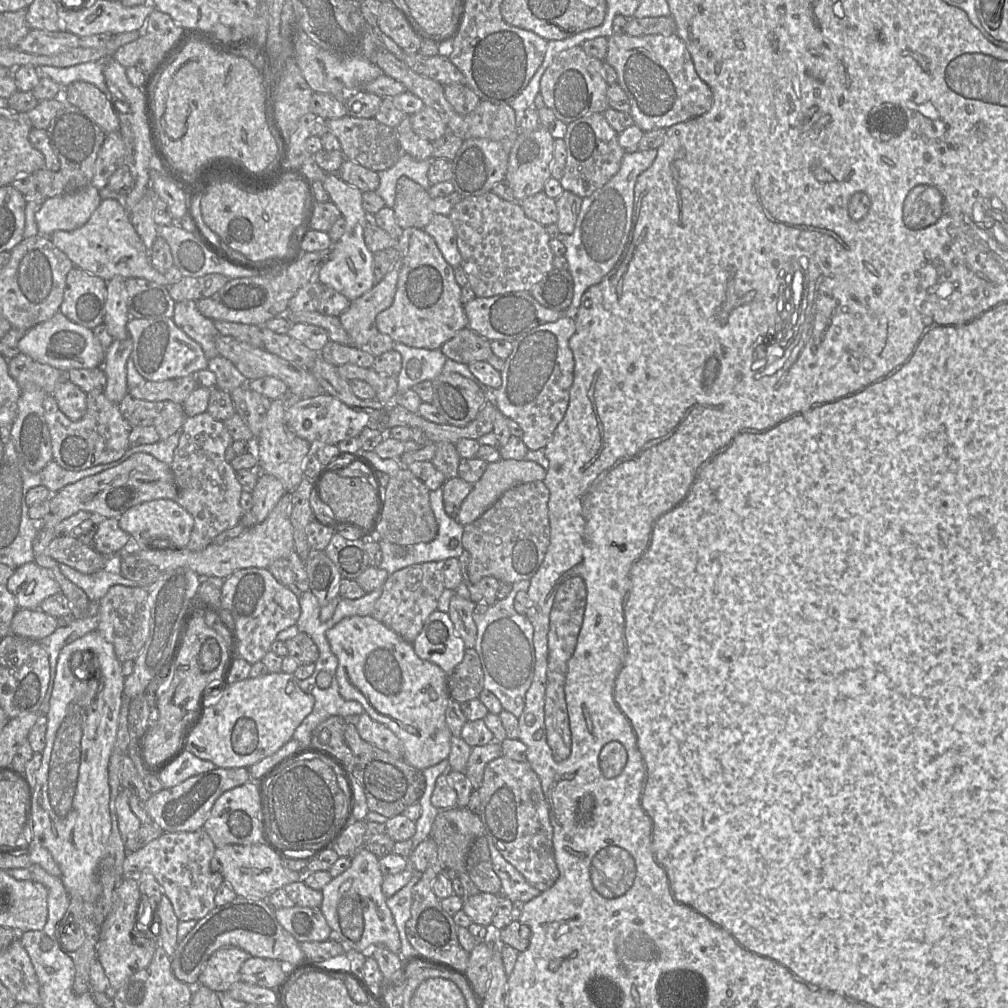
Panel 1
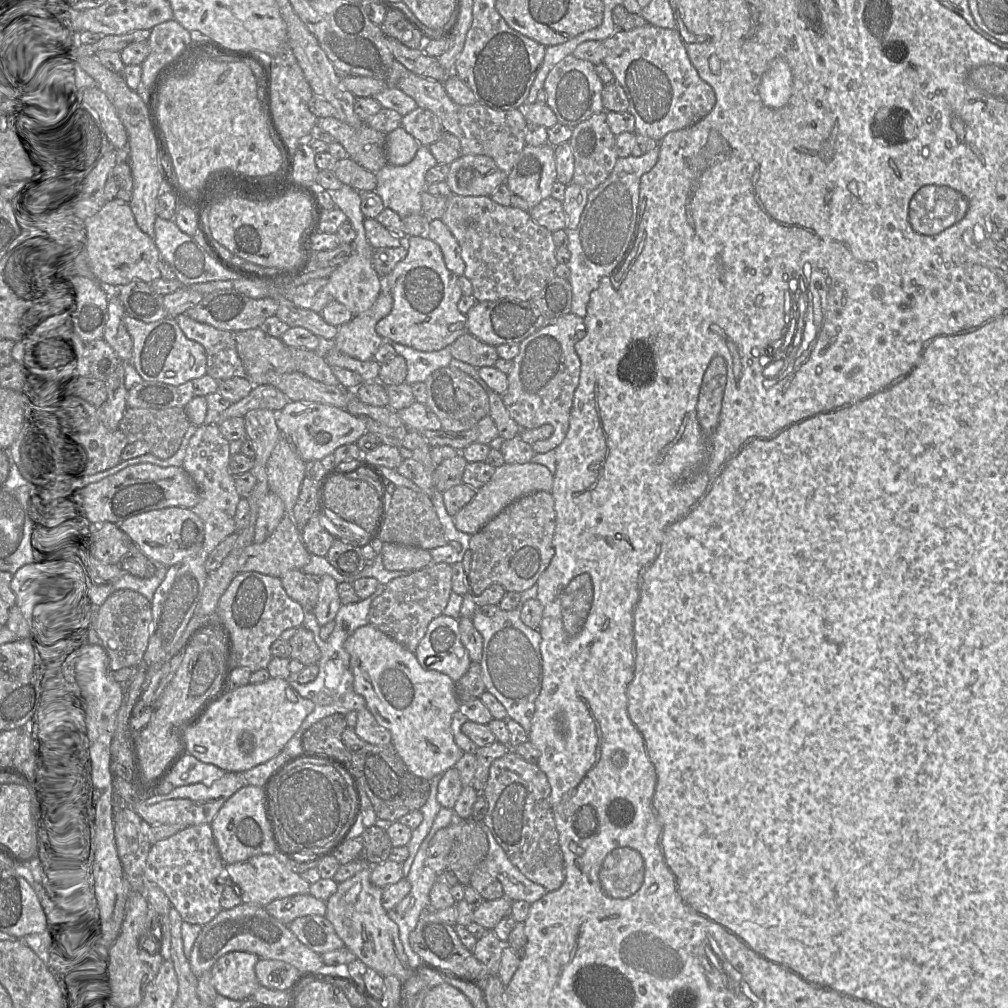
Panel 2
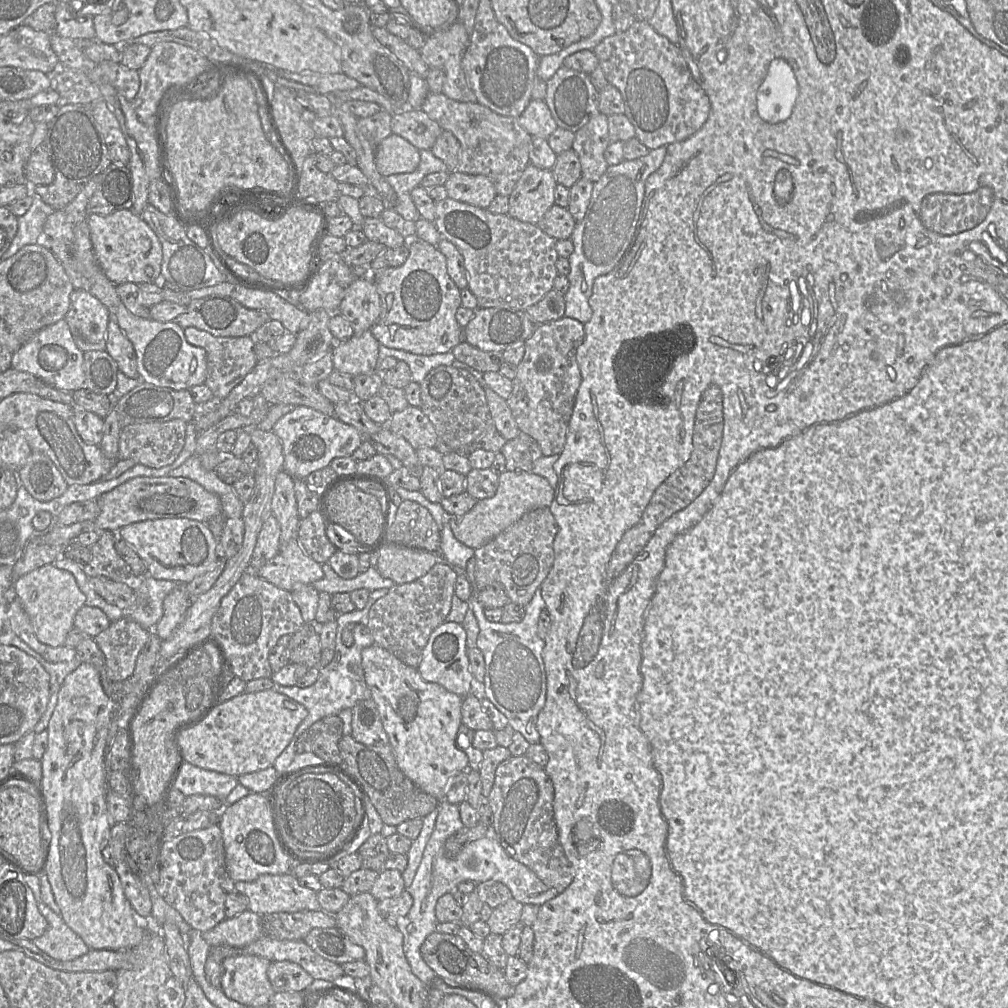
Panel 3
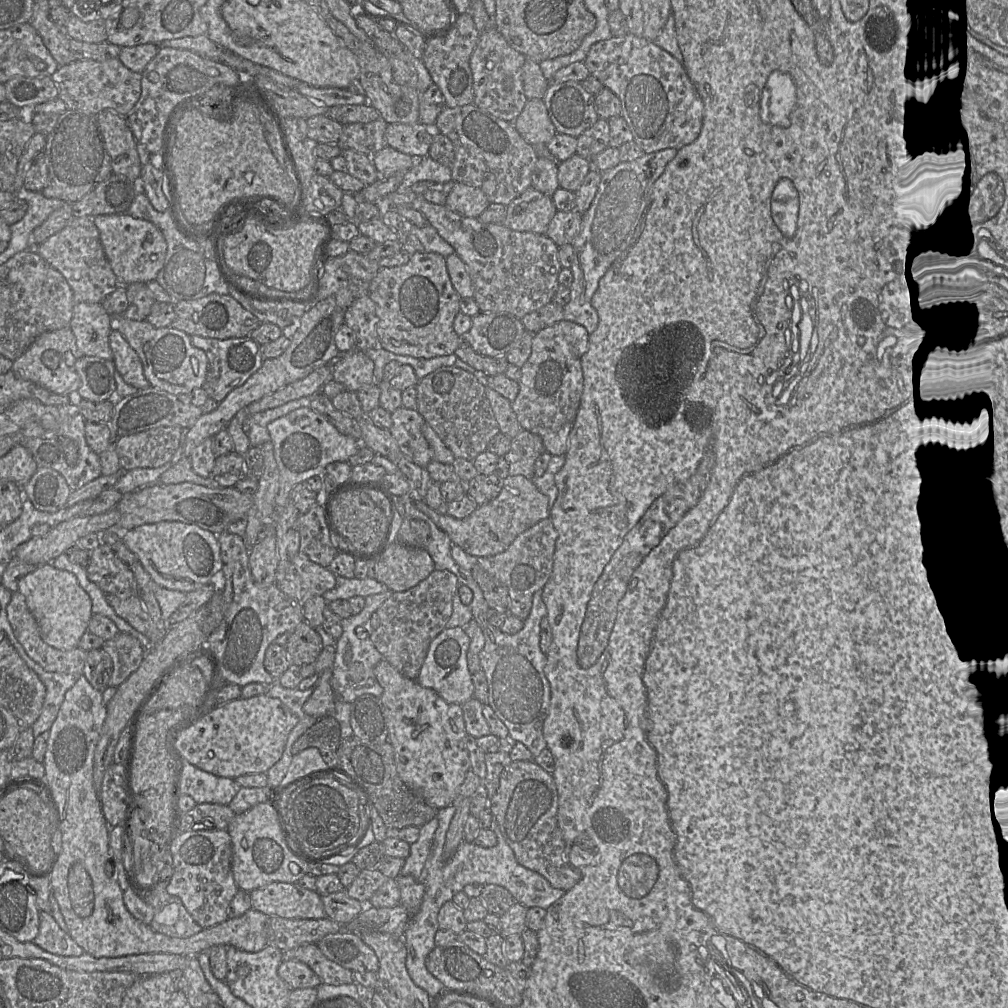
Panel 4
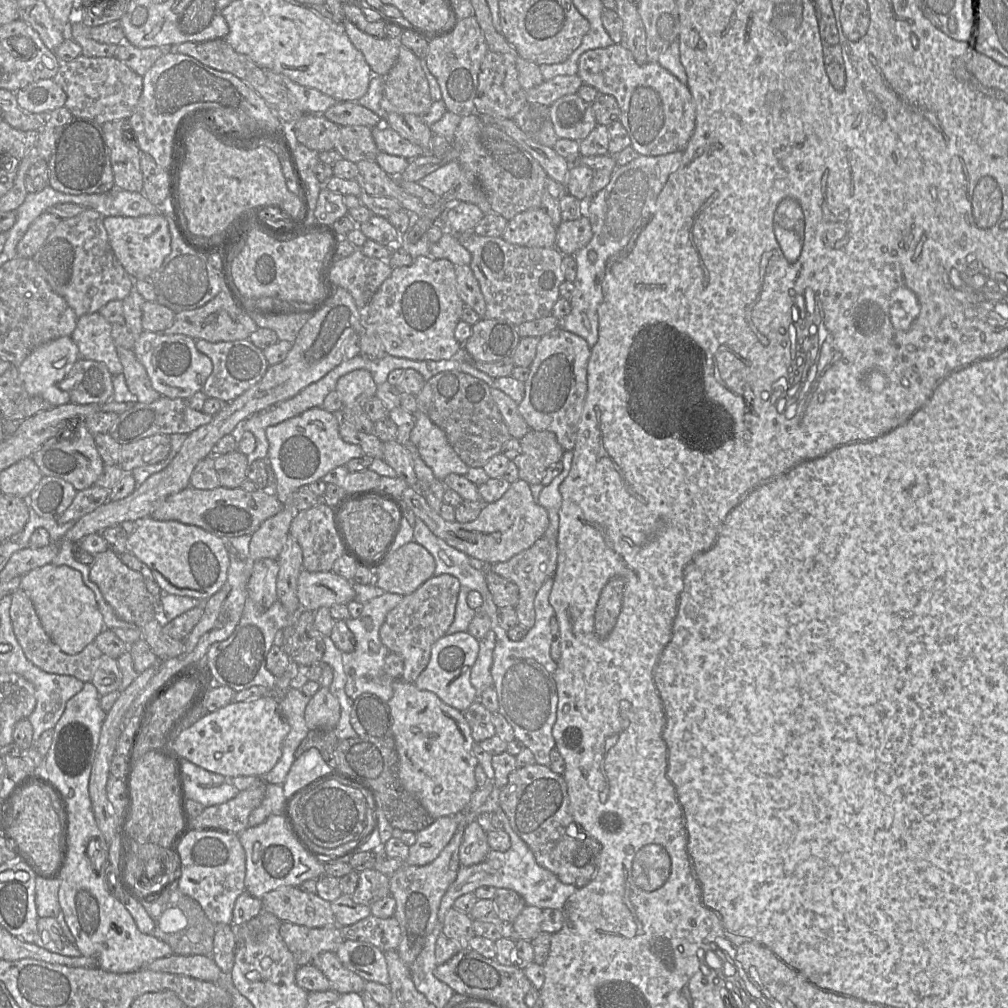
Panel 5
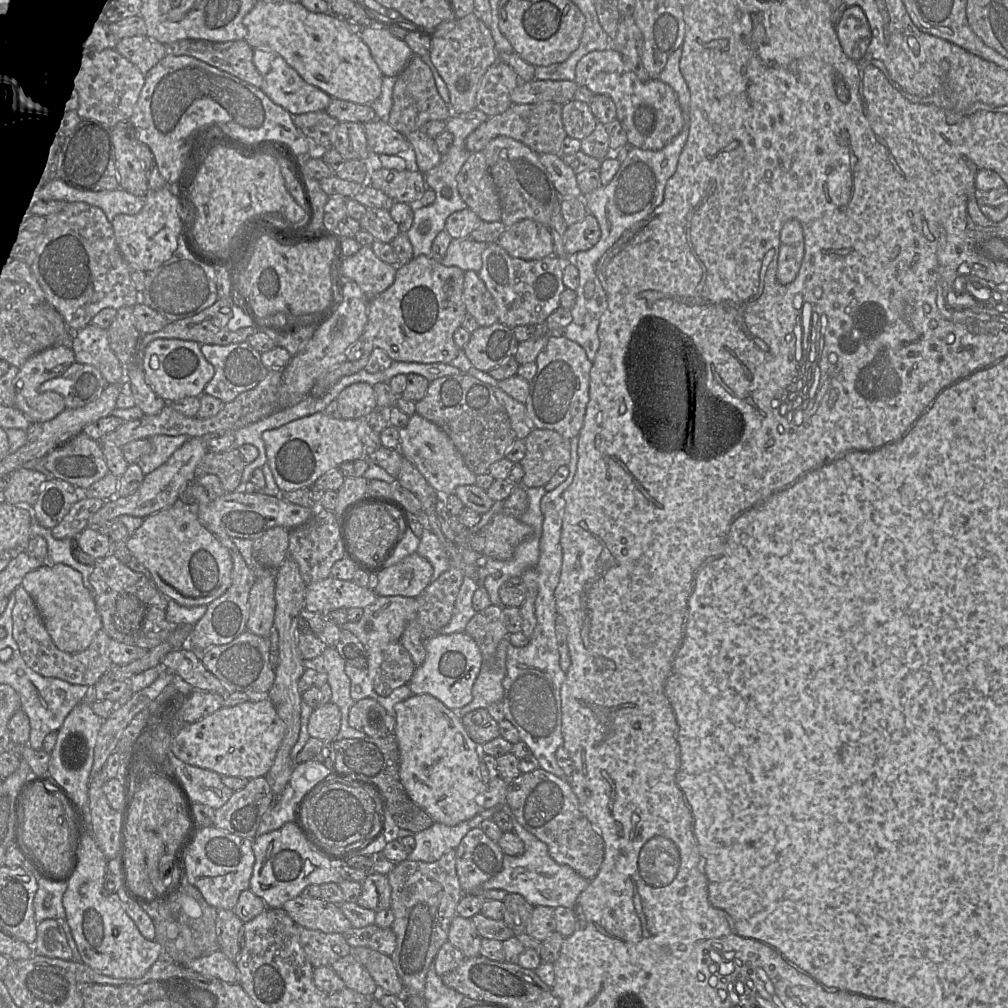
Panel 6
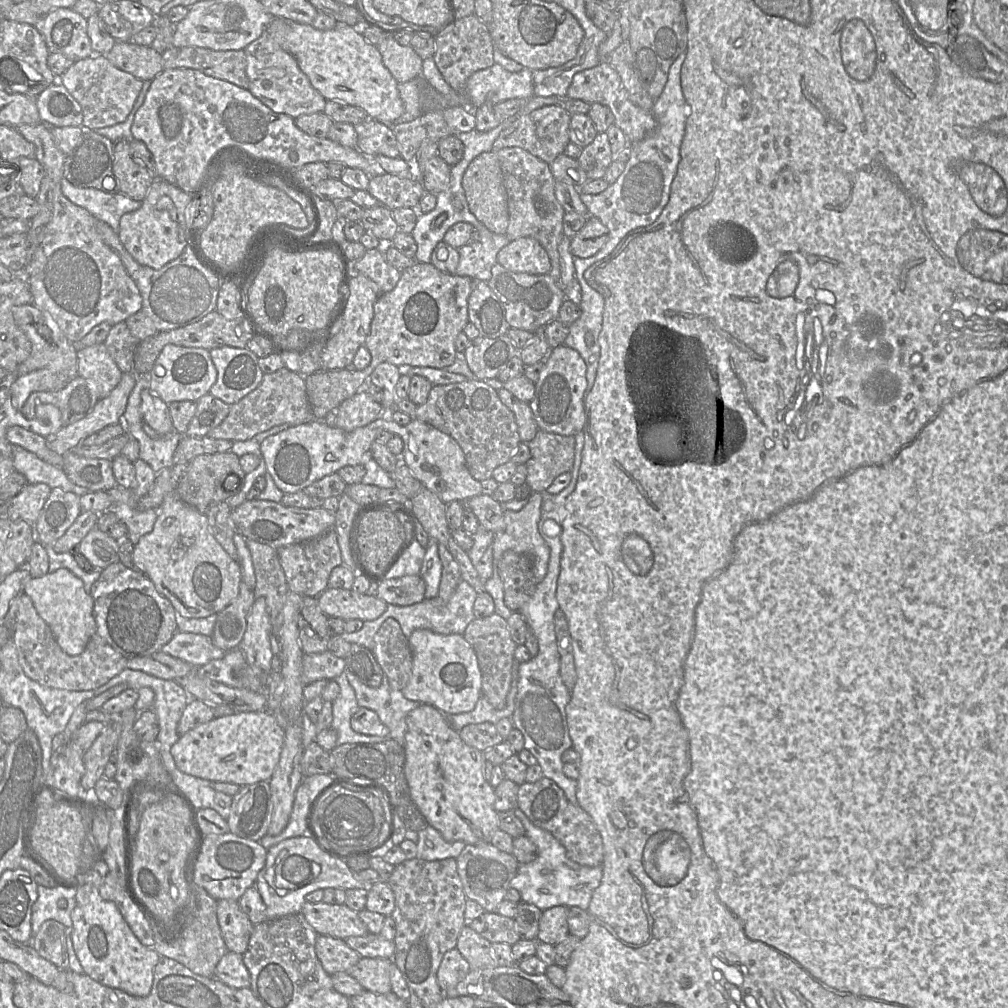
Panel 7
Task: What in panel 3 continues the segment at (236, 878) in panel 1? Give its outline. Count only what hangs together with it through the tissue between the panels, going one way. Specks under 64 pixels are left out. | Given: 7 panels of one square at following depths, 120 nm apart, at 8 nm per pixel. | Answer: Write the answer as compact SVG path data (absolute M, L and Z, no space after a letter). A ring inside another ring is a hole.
M292 873L263 874L253 881L237 881L235 890L247 897L248 909L260 916L321 909L317 892L300 885Z

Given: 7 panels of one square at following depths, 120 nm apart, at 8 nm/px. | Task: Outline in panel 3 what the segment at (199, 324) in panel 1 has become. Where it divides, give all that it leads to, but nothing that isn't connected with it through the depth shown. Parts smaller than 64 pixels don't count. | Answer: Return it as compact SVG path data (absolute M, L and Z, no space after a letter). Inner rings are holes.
M187 327L183 331L188 343L206 351L207 368L204 384L209 387L213 396L225 398L257 364L253 334L241 337L217 337L195 327Z

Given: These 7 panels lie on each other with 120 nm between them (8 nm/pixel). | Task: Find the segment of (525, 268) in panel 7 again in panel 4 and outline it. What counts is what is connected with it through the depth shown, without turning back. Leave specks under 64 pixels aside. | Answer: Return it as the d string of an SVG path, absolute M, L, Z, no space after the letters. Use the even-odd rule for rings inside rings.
M531 186L507 205L504 225L514 231L545 235L556 211L552 198Z

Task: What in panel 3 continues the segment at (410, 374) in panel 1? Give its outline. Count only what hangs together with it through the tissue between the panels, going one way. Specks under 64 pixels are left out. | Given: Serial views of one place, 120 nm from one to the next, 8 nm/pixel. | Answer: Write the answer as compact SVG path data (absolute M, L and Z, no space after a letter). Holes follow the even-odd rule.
M379 344L376 364L377 372L380 372L381 361L389 356L396 358L398 361L406 362L411 371L412 381L419 384L432 369L441 365L451 366L455 360L454 354L451 351L432 355L418 355Z

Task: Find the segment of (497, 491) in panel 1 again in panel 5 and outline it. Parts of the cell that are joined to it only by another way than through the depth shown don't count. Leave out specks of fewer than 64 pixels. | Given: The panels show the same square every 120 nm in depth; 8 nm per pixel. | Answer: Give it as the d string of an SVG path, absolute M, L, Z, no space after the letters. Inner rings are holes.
M521 479L511 483L496 502L485 504L477 519L468 523L449 522L436 513L413 488L408 487L399 498L420 518L430 531L448 545L487 564L506 562L531 547L549 526L546 509L537 503L529 484Z

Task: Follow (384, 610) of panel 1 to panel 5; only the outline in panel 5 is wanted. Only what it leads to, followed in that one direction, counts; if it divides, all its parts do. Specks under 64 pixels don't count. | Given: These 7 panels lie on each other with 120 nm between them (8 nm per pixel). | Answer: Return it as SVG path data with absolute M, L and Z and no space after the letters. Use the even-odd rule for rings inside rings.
M449 574L433 576L416 591L403 596L401 602L387 614L379 636L390 652L403 659L401 679L405 682L416 681L430 661L432 645L447 634L454 620L459 591L460 582L456 577Z

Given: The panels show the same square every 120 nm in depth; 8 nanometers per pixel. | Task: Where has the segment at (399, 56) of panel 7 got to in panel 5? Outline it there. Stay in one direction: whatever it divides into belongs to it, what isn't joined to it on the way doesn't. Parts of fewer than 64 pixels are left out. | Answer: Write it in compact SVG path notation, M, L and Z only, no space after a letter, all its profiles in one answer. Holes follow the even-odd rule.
M347 18L342 22L342 29L352 44L364 55L372 71L386 76L398 59L400 40L372 36L360 30Z

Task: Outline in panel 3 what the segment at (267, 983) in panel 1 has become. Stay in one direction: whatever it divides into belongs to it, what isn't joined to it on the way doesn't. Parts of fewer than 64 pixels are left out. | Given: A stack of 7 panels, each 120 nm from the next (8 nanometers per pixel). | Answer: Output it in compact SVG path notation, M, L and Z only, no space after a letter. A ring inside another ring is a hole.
M272 961L267 976L275 992L308 992L314 981L300 965L290 961Z

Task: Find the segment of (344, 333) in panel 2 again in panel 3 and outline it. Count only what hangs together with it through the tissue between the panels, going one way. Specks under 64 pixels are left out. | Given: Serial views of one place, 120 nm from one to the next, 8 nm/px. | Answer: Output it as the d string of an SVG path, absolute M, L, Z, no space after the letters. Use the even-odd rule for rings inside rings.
M371 330L345 341L335 341L332 348L334 369L353 377L375 372L379 344Z

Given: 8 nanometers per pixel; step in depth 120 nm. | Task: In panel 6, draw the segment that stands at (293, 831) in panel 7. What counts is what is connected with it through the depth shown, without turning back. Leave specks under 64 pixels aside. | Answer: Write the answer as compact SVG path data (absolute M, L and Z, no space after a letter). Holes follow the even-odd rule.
M288 785L264 814L256 832L256 837L281 828L287 822L297 826L301 800L294 802L294 789Z

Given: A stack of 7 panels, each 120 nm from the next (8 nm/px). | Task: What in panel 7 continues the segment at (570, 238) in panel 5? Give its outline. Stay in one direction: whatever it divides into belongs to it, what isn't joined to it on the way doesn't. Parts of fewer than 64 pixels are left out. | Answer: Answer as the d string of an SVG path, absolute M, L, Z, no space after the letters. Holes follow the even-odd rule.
M588 217L582 229L570 241L573 256L588 258L595 255L607 242L608 228L597 217Z

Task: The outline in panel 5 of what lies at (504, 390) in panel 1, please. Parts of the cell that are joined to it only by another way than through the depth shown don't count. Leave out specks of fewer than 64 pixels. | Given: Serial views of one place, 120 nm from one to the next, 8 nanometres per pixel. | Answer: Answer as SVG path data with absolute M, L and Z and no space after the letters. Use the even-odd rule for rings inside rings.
M557 327L540 338L536 356L524 382L525 396L518 412L530 430L555 434L565 451L573 451L578 425L587 395L587 366L591 348L580 336Z

